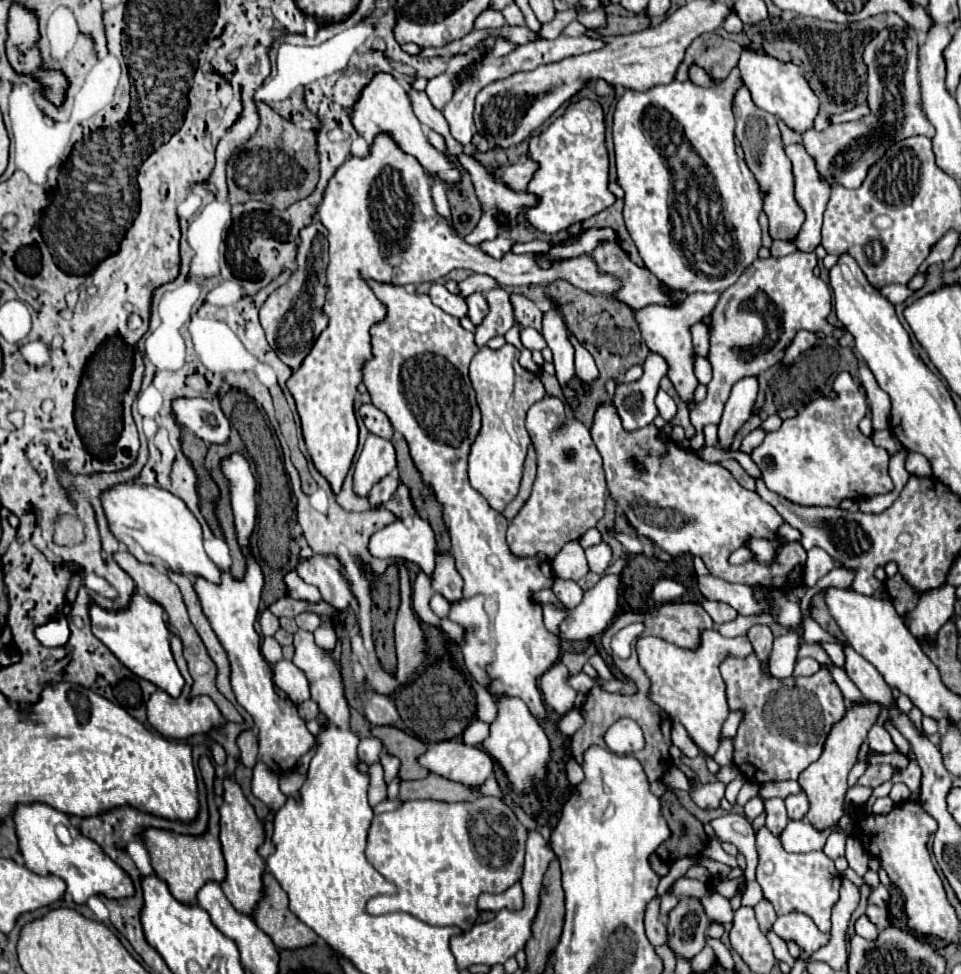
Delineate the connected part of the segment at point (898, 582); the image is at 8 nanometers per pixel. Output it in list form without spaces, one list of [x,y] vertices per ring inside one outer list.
[[[899,575],[887,579],[885,587],[887,587],[887,593],[899,615],[905,615],[907,611],[911,611],[919,601],[919,593],[915,593]]]

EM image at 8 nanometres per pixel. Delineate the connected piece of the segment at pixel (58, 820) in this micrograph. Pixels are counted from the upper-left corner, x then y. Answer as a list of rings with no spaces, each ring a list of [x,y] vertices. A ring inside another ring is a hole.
[[[35,803],[19,805],[13,819],[25,865],[37,875],[61,877],[67,883],[67,893],[77,905],[85,905],[89,897],[99,893],[107,899],[127,899],[135,895],[131,877],[115,861],[111,861],[95,841],[81,835],[81,831],[71,823],[69,815],[51,809],[49,805]]]

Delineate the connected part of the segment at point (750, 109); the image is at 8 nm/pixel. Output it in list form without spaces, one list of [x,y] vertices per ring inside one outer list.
[[[741,87],[735,93],[733,101],[733,113],[735,113],[735,137],[739,139],[743,151],[745,151],[745,163],[755,175],[759,189],[763,193],[763,211],[769,219],[769,235],[771,239],[781,241],[793,241],[803,225],[803,211],[799,209],[795,195],[793,195],[793,173],[791,173],[791,161],[783,151],[781,145],[781,133],[777,127],[777,117],[759,109],[745,87]]]

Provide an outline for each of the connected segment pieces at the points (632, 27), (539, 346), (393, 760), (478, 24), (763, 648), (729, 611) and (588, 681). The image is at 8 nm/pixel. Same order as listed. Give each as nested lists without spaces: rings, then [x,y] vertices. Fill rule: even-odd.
[[[641,13],[641,15],[629,15],[629,17],[617,17],[617,15],[609,15],[607,19],[607,27],[597,29],[603,35],[629,35],[635,31],[643,31],[651,27],[651,19]]]
[[[523,329],[521,331],[521,343],[531,351],[543,351],[547,347],[543,335],[539,331],[535,331],[535,329]]]
[[[383,751],[381,753],[381,763],[383,763],[383,769],[385,769],[385,783],[389,785],[397,777],[401,761],[397,757],[393,757],[393,755],[389,755],[387,751]]]
[[[491,7],[487,11],[483,11],[477,21],[475,21],[475,29],[487,29],[487,27],[503,27],[505,18],[499,11],[493,11]]]
[[[753,625],[747,633],[755,653],[759,653],[759,659],[763,661],[763,667],[767,671],[767,663],[769,663],[769,653],[771,653],[771,645],[773,645],[773,633],[767,625]]]
[[[705,599],[701,605],[703,605],[703,609],[709,613],[709,617],[711,617],[717,625],[727,623],[727,621],[731,621],[731,619],[737,617],[737,611],[735,611],[731,605],[727,605],[727,603],[707,601],[707,599]]]
[[[585,673],[571,675],[571,677],[569,677],[569,683],[571,683],[571,687],[573,687],[575,691],[579,691],[579,693],[587,693],[587,691],[594,686],[593,679],[591,679],[591,677],[587,677]]]

